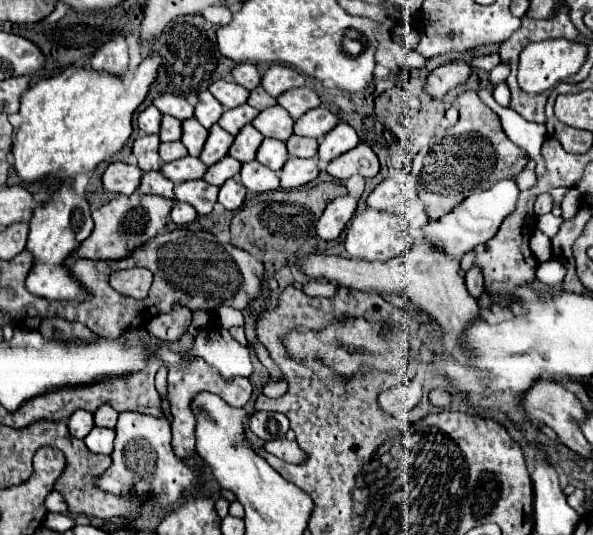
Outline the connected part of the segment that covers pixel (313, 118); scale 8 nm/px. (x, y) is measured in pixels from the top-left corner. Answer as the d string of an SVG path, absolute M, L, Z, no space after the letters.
M318 106L318 108L308 110L294 122L294 134L320 140L324 132L330 132L336 124L338 124L338 116L330 108Z

